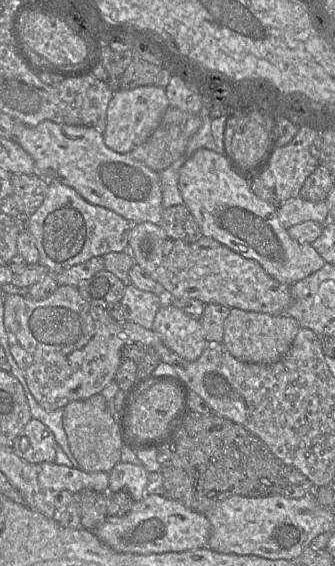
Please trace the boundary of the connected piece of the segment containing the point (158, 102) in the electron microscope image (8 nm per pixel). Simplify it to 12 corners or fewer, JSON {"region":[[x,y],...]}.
{"region":[[158,85],[115,91],[106,146],[130,153],[169,106]]}

